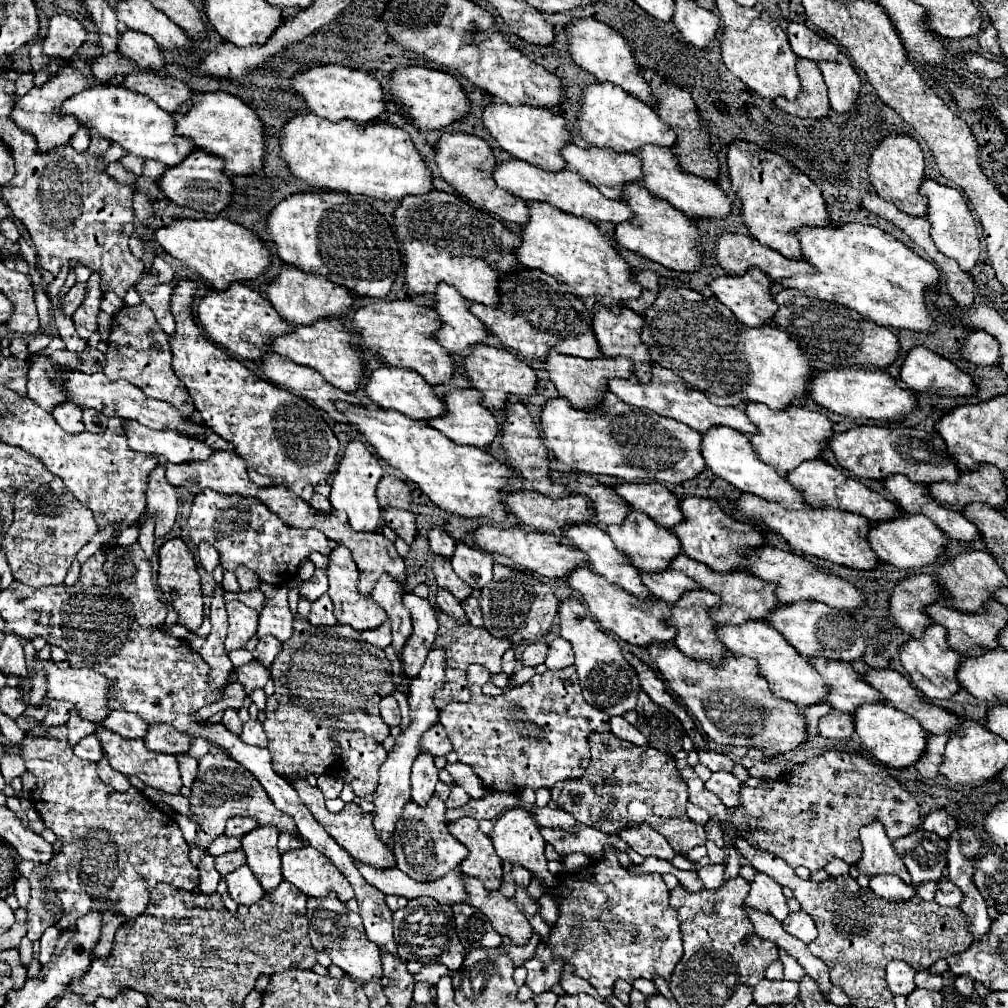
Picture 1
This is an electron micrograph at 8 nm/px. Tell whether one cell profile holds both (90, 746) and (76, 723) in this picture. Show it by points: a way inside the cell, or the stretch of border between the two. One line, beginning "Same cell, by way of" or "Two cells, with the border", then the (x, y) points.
Two cells, with the border (72, 747), (76, 746), (76, 744), (78, 744), (78, 742), (80, 742), (82, 738), (85, 738), (86, 736), (95, 733)

